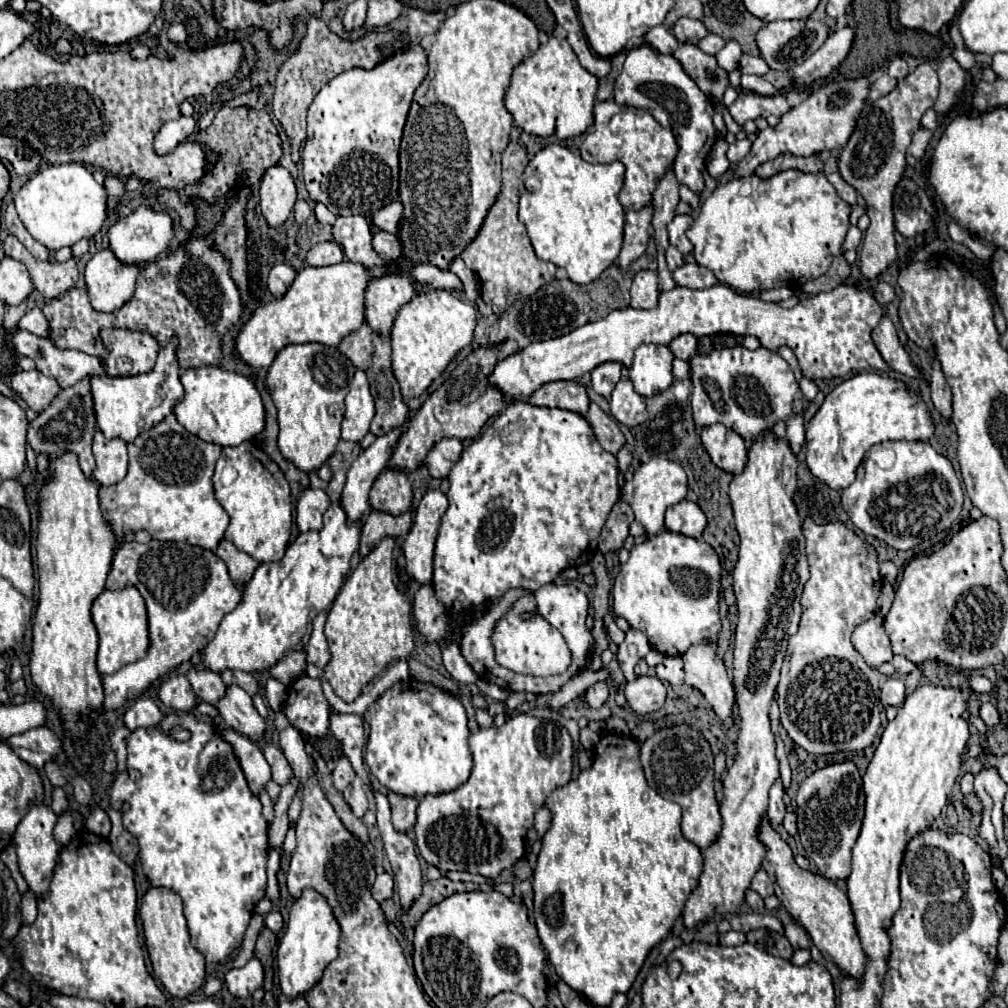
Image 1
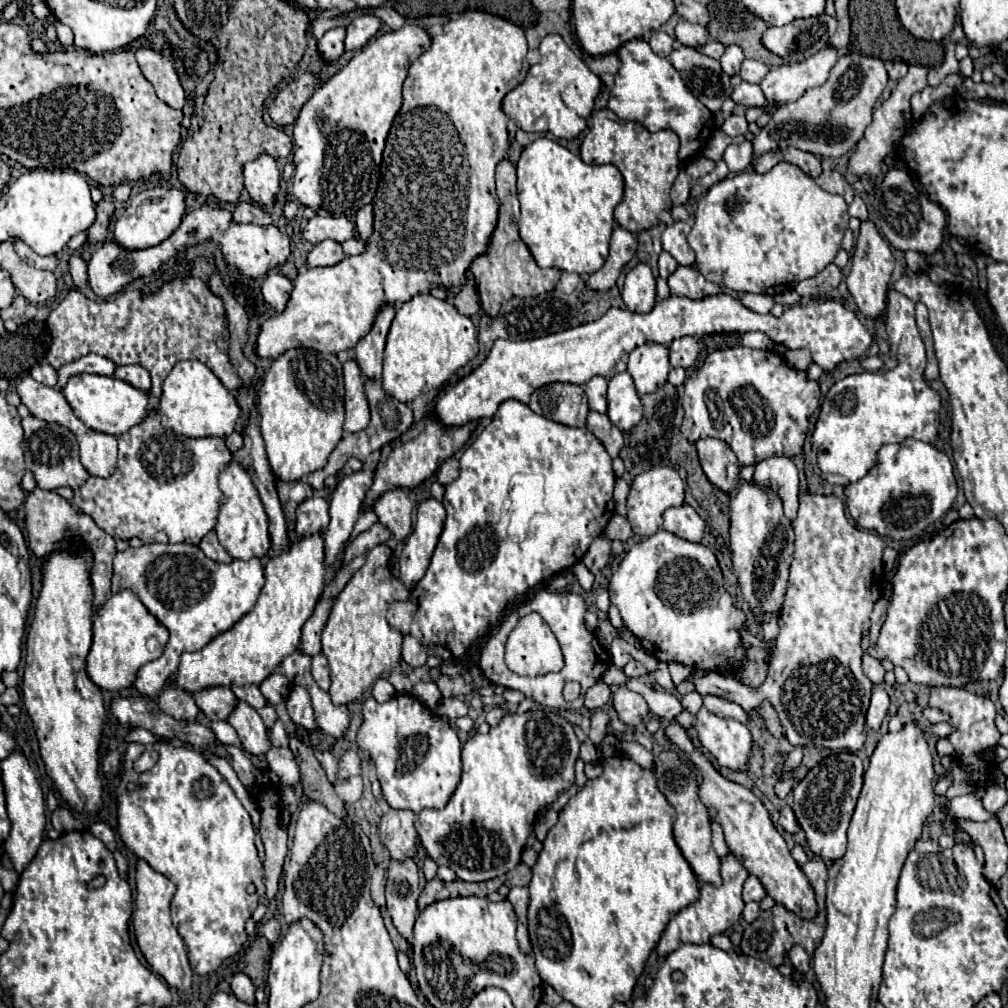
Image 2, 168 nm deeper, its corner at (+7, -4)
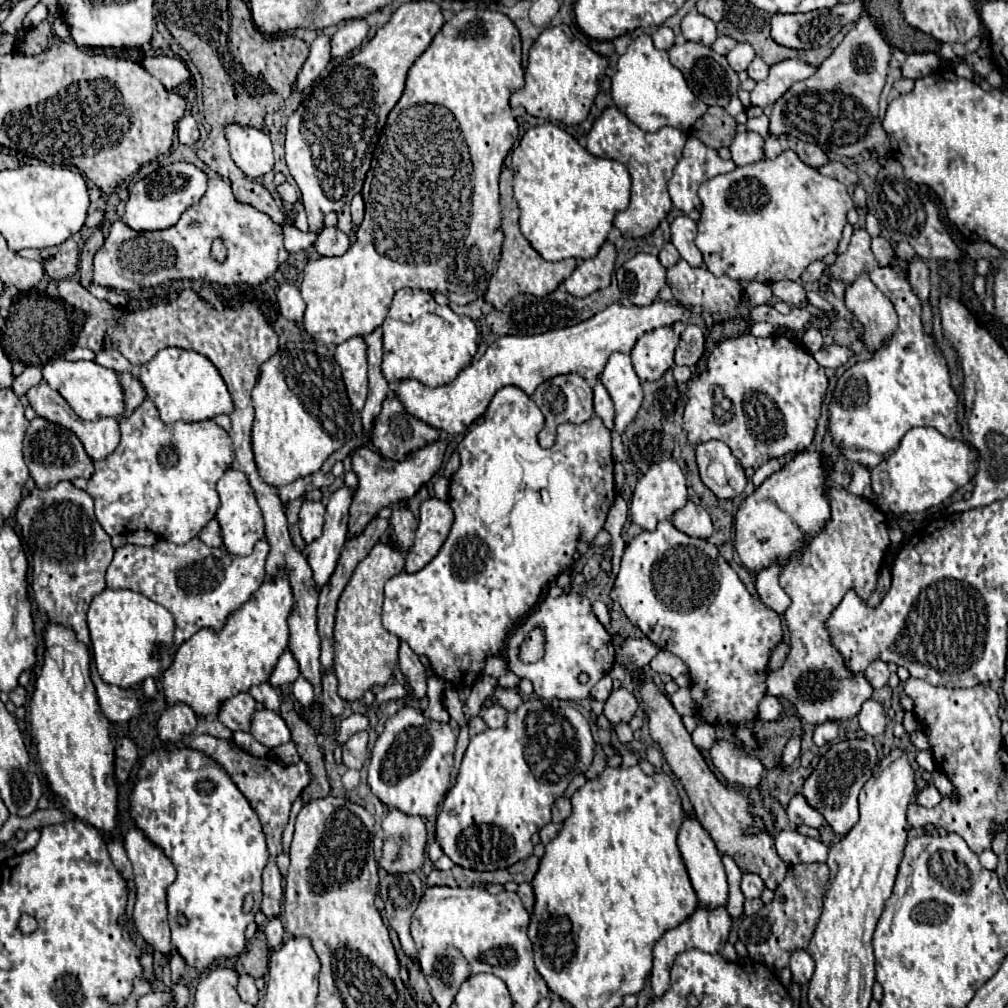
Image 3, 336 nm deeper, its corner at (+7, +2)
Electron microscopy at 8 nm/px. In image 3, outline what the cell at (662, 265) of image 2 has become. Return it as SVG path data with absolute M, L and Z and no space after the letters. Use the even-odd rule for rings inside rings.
M666 244L666 246L660 250L658 258L660 258L662 266L670 268L670 266L674 266L674 264L680 260L680 254L678 254L678 250L674 248L674 244Z

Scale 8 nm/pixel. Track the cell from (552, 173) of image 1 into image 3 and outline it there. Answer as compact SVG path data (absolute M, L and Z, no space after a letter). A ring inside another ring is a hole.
M554 122L528 128L520 144L512 150L512 170L514 170L514 198L520 206L520 230L524 238L534 246L534 250L550 262L578 258L592 258L612 228L612 220L618 212L628 208L630 202L630 172L622 162L610 158L592 156L586 148L578 144L574 136L562 130Z

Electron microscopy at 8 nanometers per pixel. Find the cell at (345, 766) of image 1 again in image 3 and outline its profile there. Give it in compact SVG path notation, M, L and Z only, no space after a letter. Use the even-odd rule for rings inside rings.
M360 730L354 736L350 736L348 742L342 746L342 752L344 752L342 762L348 768L360 770L362 764L364 764L364 760L366 760L366 754L368 754L368 732Z

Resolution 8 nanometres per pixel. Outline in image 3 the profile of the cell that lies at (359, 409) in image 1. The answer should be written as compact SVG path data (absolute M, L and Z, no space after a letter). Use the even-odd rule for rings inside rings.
M354 336L336 346L334 352L336 362L342 368L342 380L346 384L348 398L352 402L354 412L360 412L366 402L368 392L368 376L366 376L366 342L362 336Z

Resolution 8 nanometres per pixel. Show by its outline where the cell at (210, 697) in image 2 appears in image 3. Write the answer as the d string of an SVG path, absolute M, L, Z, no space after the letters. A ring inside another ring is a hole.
M244 692L244 694L238 694L230 700L226 700L220 708L220 722L224 722L230 730L242 730L242 732L248 732L250 730L250 722L252 722L252 714L254 714L254 698Z

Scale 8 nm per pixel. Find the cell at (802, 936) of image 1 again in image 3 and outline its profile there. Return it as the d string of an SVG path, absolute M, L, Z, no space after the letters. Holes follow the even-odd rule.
M796 950L790 958L790 970L792 970L792 980L802 986L802 984L808 984L812 974L814 974L814 962L812 958L808 956L808 952L804 950Z

